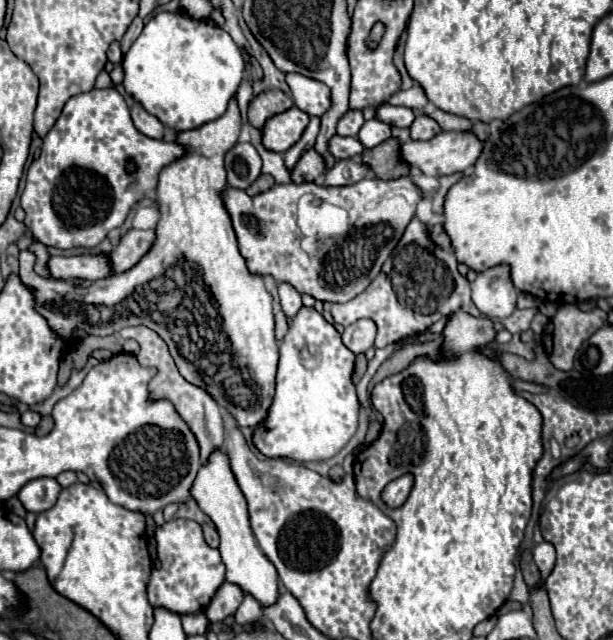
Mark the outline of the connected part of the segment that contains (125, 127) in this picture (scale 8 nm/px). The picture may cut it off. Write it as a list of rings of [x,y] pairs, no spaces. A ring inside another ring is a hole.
[[[93,88],[91,92],[77,94],[69,98],[59,120],[43,138],[41,158],[37,158],[27,170],[27,184],[21,194],[21,206],[27,214],[25,226],[39,242],[51,248],[95,248],[107,236],[109,230],[125,222],[129,210],[147,192],[157,188],[159,172],[181,156],[185,156],[183,144],[147,138],[133,126],[129,108],[115,88]],[[127,162],[133,162],[133,172],[127,172]]]

